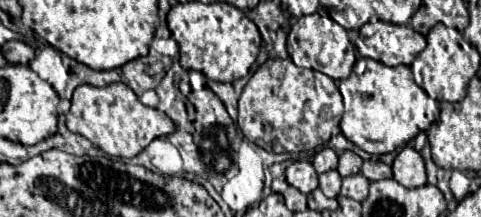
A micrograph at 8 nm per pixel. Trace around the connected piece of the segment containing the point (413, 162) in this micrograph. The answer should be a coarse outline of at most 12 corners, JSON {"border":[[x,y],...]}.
{"border":[[412,147],[396,155],[394,179],[404,187],[426,185],[424,159]]}

